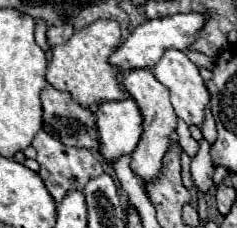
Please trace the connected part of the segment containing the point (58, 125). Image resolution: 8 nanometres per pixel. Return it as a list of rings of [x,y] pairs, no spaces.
[[[47,86],[41,92],[43,102],[43,130],[59,138],[65,146],[87,148],[97,152],[101,148],[95,114],[73,100],[69,92]]]

